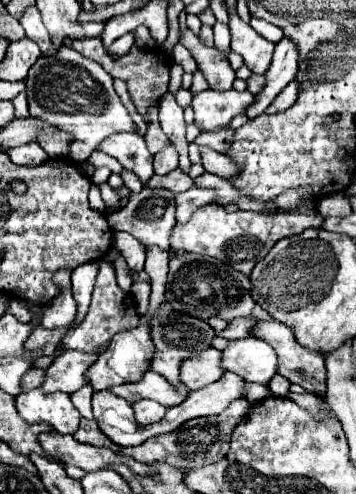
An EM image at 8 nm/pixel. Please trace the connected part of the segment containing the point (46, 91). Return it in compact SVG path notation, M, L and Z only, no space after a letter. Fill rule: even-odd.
M61 47L55 57L39 57L29 71L31 89L27 87L27 99L31 103L31 115L45 119L73 135L69 157L77 163L87 161L93 149L109 135L119 131L135 131L135 125L119 101L119 95L113 89L113 77L95 61L83 57L71 47ZM63 69L63 71L59 71Z

